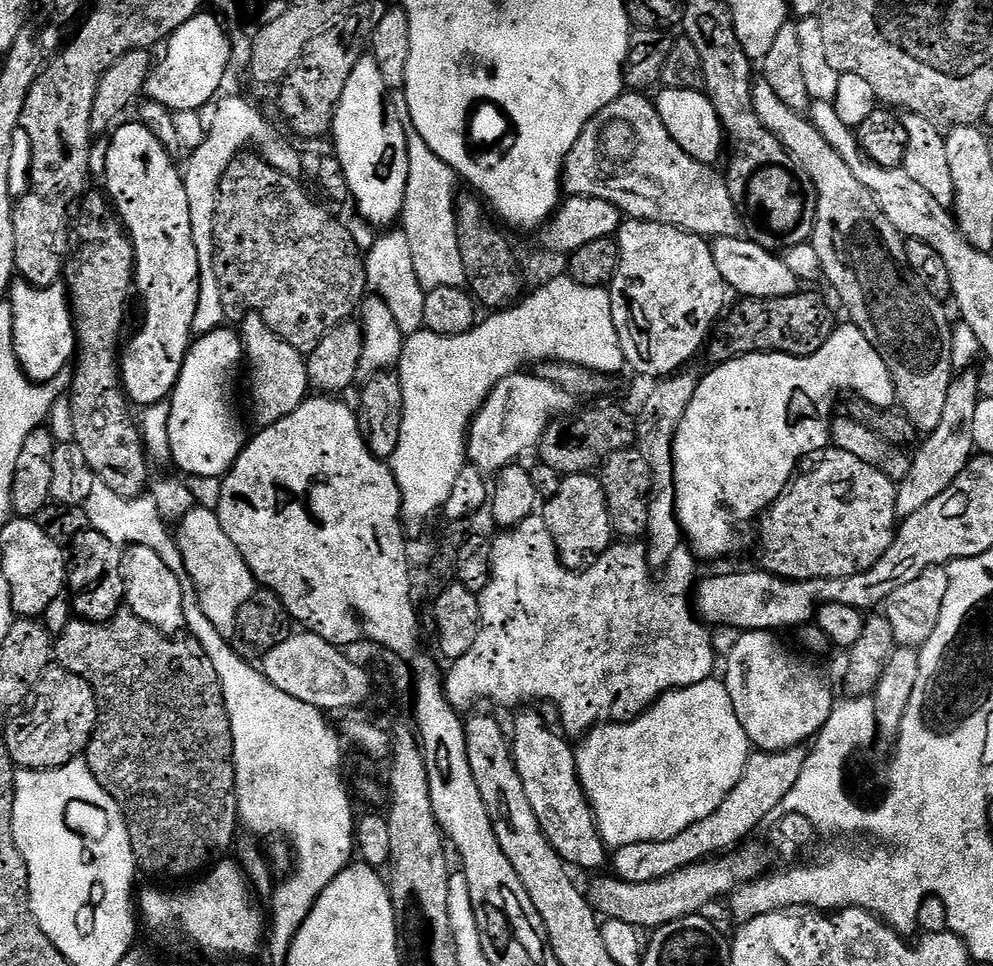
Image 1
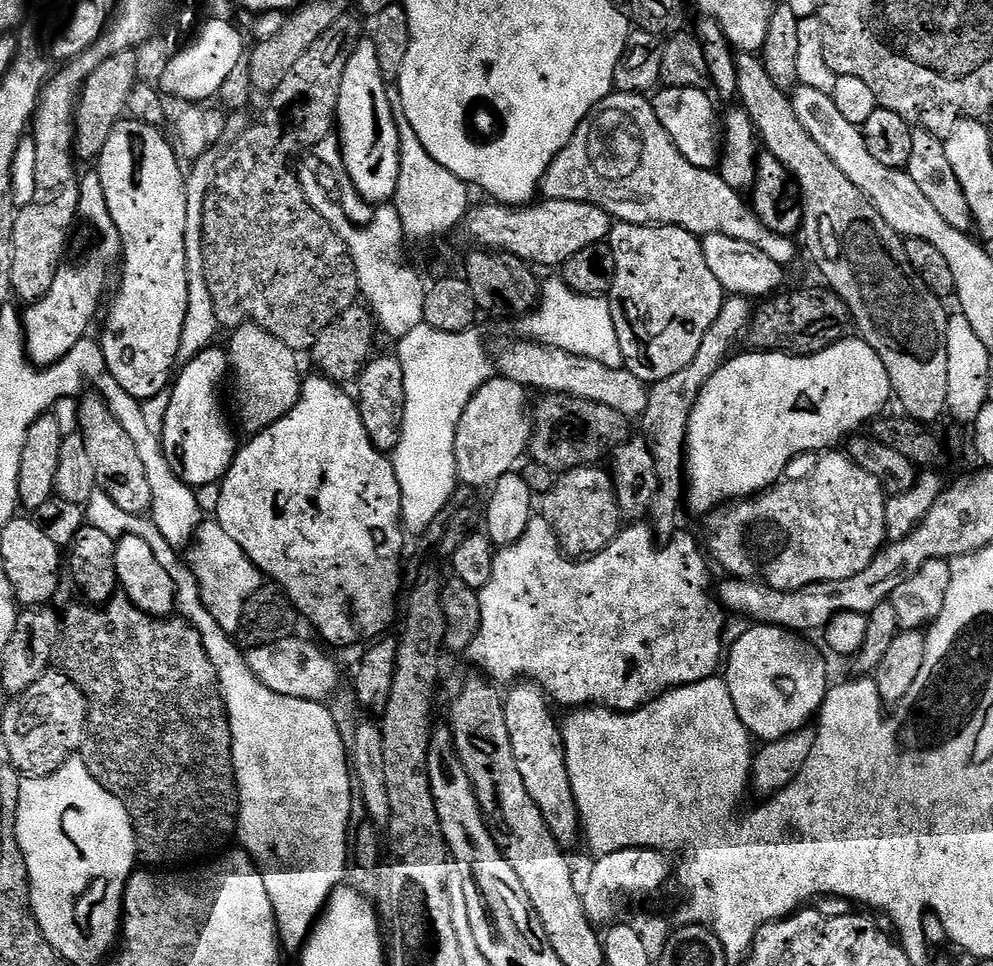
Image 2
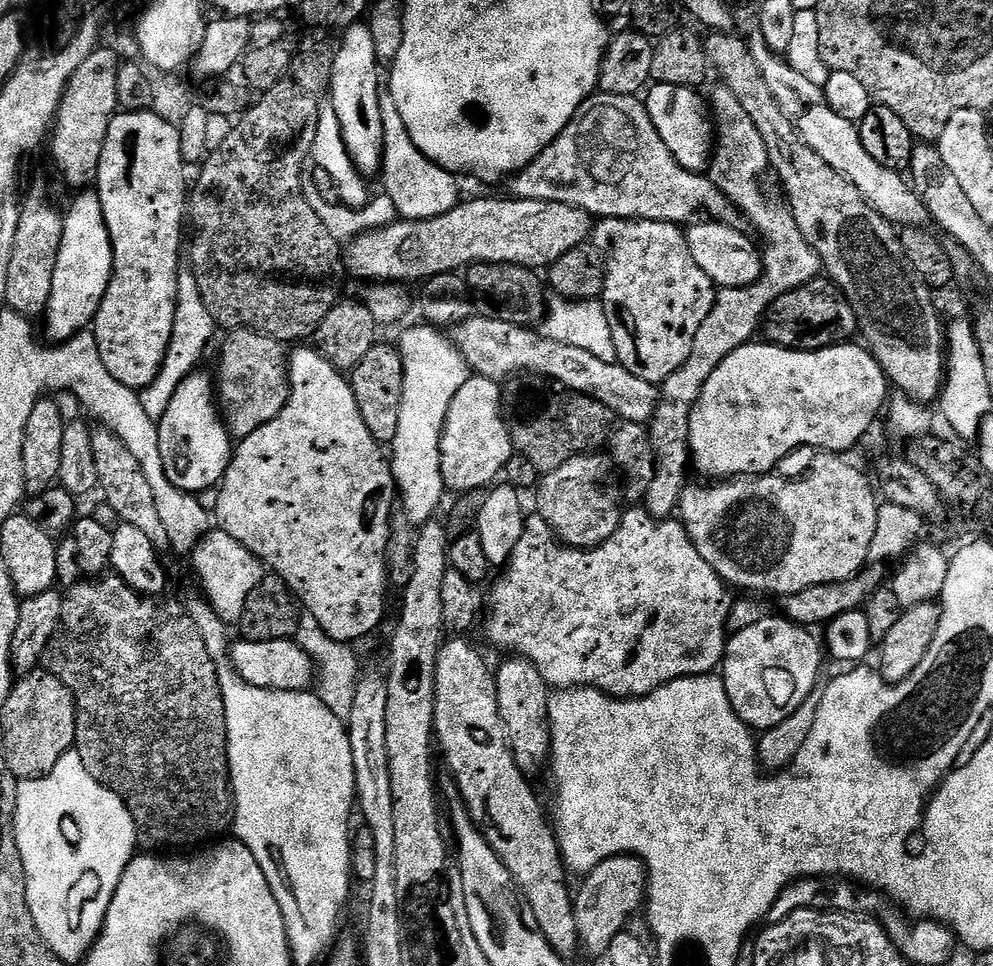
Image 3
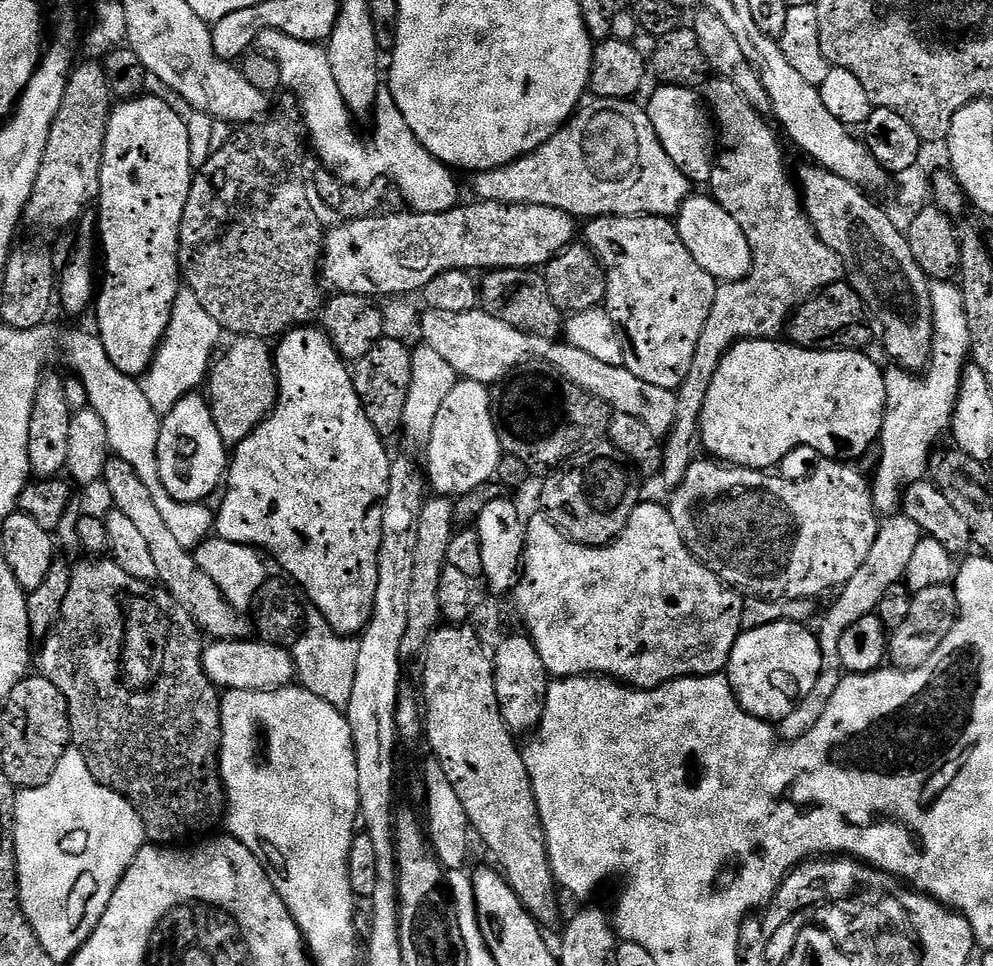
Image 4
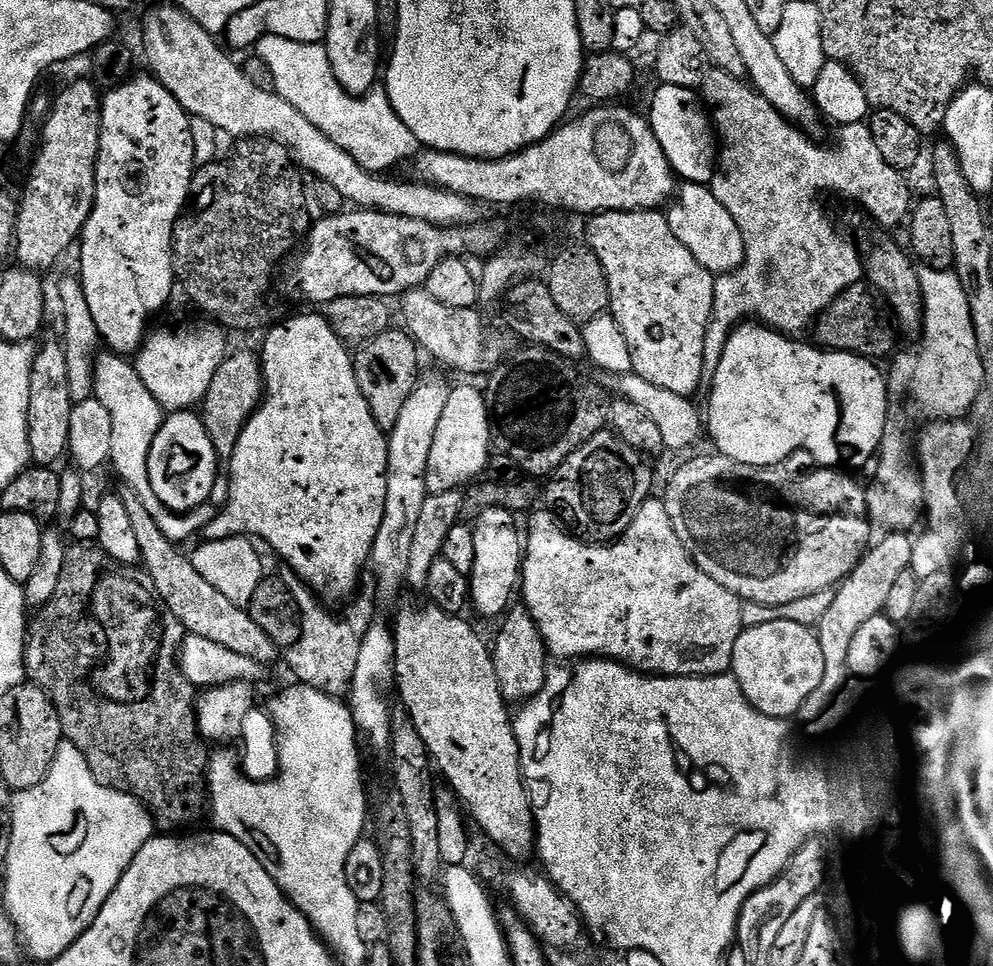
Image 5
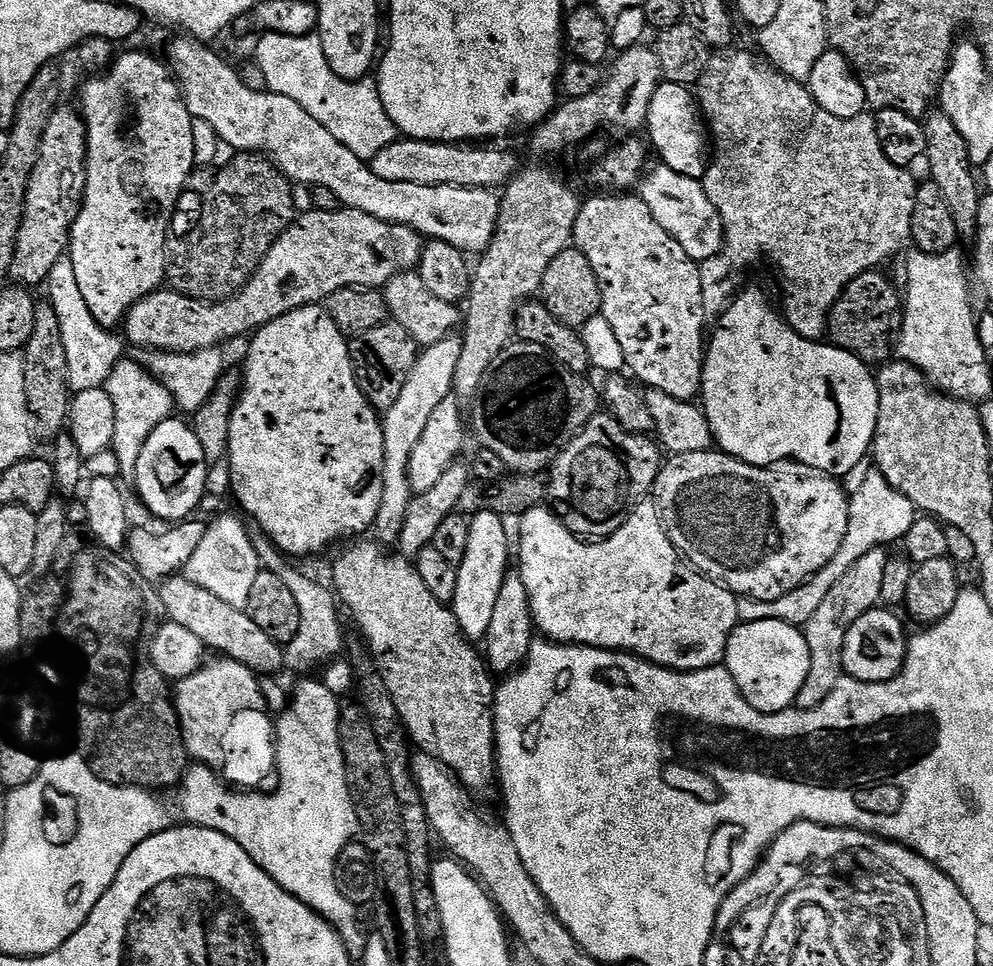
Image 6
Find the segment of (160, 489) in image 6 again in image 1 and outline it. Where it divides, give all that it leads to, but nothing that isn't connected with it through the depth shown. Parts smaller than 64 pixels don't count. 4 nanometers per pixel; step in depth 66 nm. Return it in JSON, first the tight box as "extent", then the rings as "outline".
{"extent":[169,326,246,477],"outline":[[[228,326],[201,335],[189,347],[182,374],[170,397],[169,414],[171,463],[177,464],[185,472],[185,477],[223,477],[240,456],[246,435],[232,409],[232,387],[244,363],[243,342]]]}

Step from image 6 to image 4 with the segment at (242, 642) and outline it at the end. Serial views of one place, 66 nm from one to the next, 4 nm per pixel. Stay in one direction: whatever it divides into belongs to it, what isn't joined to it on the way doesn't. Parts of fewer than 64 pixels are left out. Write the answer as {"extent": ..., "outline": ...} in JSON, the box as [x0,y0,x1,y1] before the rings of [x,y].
{"extent":[102,458,250,640],"outline":[[[109,458],[104,463],[102,484],[108,487],[108,496],[112,499],[111,507],[117,512],[126,514],[134,527],[142,534],[150,558],[154,558],[154,570],[159,587],[171,596],[176,607],[183,615],[190,617],[205,637],[217,640],[243,640],[249,635],[250,624],[241,613],[230,607],[226,598],[214,586],[214,582],[196,564],[196,557],[191,551],[174,539],[174,534],[166,527],[162,514],[158,514],[158,506],[154,506],[154,498],[150,498],[150,490],[136,474],[131,466],[119,458]]]}

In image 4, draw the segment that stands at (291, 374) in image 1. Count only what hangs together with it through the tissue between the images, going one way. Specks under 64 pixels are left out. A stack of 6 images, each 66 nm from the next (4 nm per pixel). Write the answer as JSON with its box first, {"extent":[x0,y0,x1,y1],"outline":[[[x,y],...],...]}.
{"extent":[206,336,277,448],"outline":[[[240,336],[219,360],[211,365],[206,380],[206,399],[219,437],[227,448],[235,448],[271,415],[276,407],[277,378],[275,357],[265,339]]]}

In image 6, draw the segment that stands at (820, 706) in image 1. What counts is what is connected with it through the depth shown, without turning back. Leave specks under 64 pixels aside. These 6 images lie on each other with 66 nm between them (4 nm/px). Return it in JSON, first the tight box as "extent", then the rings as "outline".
{"extent":[726,620,810,712],"outline":[[[749,620],[737,624],[732,631],[726,667],[754,710],[786,712],[795,705],[810,674],[810,646],[797,625],[781,620]]]}

